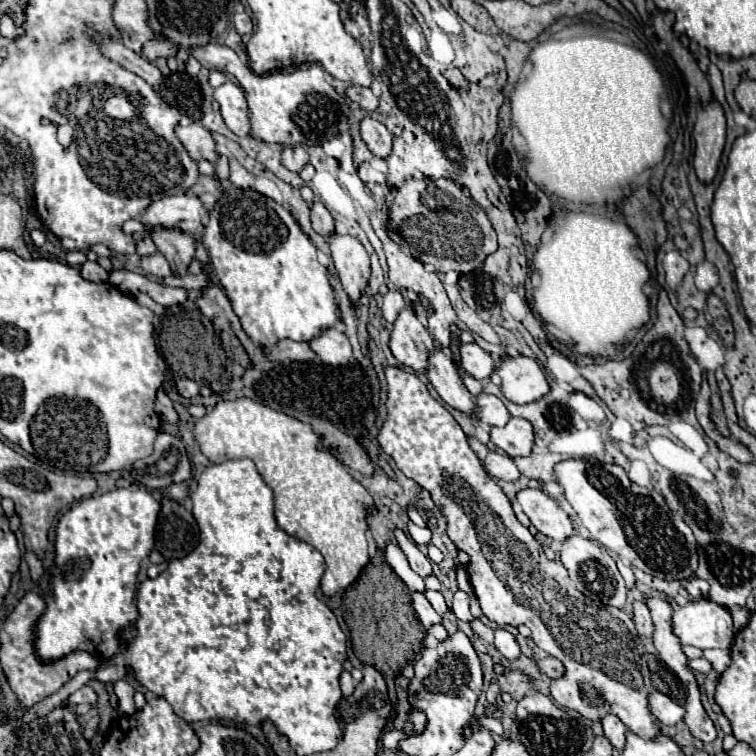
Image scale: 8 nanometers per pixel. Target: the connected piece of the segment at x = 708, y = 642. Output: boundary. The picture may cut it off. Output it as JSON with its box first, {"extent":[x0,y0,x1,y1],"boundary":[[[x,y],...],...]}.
{"extent":[673,599,737,649],"boundary":[[[709,599],[691,601],[673,611],[673,631],[683,645],[699,649],[731,647],[737,629],[733,627],[729,611]]]}

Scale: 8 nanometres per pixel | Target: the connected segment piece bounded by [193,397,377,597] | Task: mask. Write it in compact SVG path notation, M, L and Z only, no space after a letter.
M241 397L235 401L219 401L203 419L193 425L195 439L201 445L201 451L209 457L211 463L223 463L227 459L253 459L257 471L261 473L263 481L275 495L275 521L277 527L283 529L287 535L297 537L311 547L315 547L327 563L327 571L321 579L321 589L327 597L335 595L341 589L347 589L361 573L361 569L369 563L369 543L367 543L367 517L377 509L369 491L353 479L349 469L337 459L337 451L333 447L321 449L321 437L313 431L309 423L303 423L295 417L285 413L273 411L253 399Z

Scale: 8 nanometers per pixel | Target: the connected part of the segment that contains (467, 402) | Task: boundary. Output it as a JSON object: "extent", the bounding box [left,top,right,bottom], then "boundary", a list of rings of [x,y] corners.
{"extent":[427,347,477,419],"boundary":[[[435,347],[435,351],[429,357],[427,377],[429,377],[431,385],[437,389],[439,397],[449,407],[453,407],[453,409],[469,415],[471,419],[475,417],[477,403],[475,403],[473,395],[467,391],[467,387],[463,385],[455,363],[443,353],[441,347]]]}

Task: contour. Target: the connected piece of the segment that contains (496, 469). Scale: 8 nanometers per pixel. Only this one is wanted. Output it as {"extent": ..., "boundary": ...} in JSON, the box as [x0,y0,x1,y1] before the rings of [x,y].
{"extent":[485,451,521,481],"boundary":[[[491,451],[485,459],[485,471],[493,477],[493,479],[501,479],[501,481],[517,481],[521,477],[519,469],[515,467],[513,459],[509,455],[499,455],[495,451]]]}

